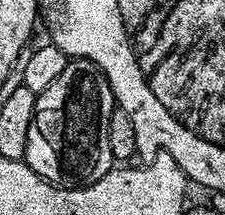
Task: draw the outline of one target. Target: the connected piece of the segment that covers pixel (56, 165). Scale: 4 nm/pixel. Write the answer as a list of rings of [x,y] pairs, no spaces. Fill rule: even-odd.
[[[70,59],[69,64],[63,66],[63,74],[59,74],[59,78],[55,78],[47,90],[37,93],[35,118],[31,118],[31,130],[27,130],[24,158],[34,176],[40,176],[42,181],[69,190],[80,190],[89,184],[97,184],[99,178],[110,175],[115,161],[111,146],[107,143],[107,122],[111,122],[114,107],[113,91],[105,75],[90,60]]]

